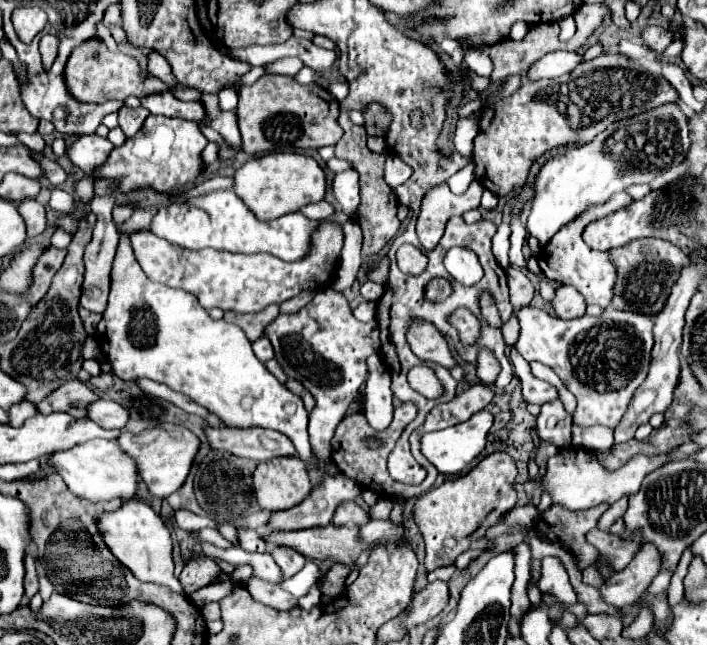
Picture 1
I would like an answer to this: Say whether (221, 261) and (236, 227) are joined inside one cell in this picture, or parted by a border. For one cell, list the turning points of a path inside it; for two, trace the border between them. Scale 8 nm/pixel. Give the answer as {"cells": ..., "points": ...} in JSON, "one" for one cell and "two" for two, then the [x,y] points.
{"cells":"two","points":[[171,242],[171,244],[181,246],[181,248],[188,248],[189,250],[216,248],[246,255],[269,253],[282,260]]}

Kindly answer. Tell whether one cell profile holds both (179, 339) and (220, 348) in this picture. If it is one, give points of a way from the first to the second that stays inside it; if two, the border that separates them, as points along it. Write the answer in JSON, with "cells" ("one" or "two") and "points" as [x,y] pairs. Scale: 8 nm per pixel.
{"cells":"one","points":[[200,340]]}

